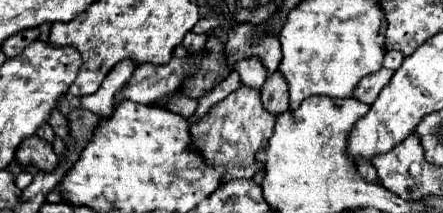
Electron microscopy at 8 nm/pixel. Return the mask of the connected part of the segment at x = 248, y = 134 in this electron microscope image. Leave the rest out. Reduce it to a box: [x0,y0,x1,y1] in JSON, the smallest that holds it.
[190,85,276,183]

